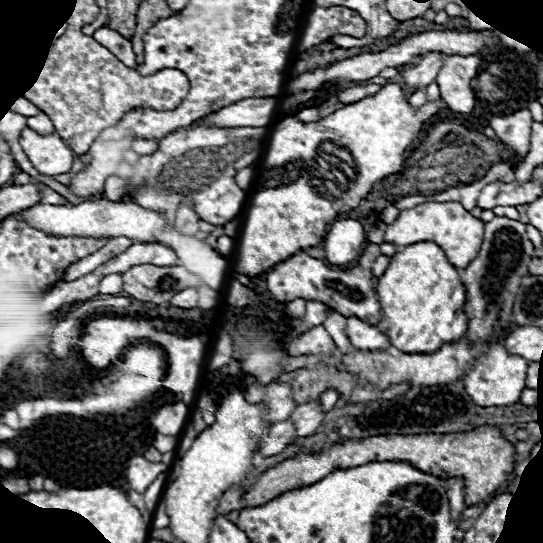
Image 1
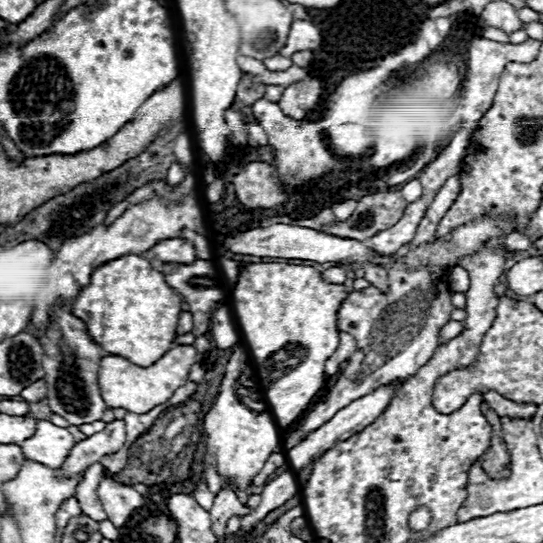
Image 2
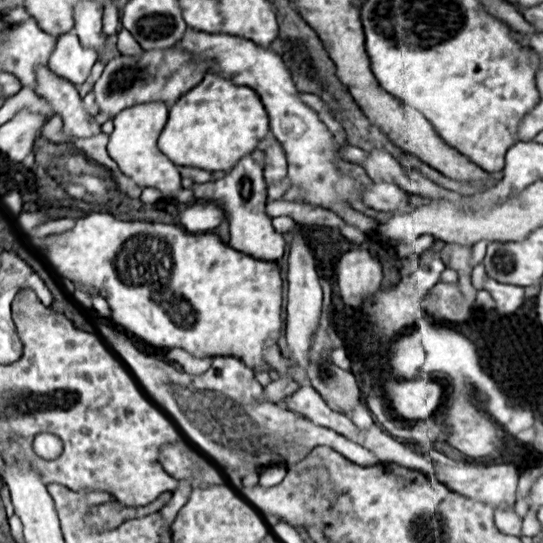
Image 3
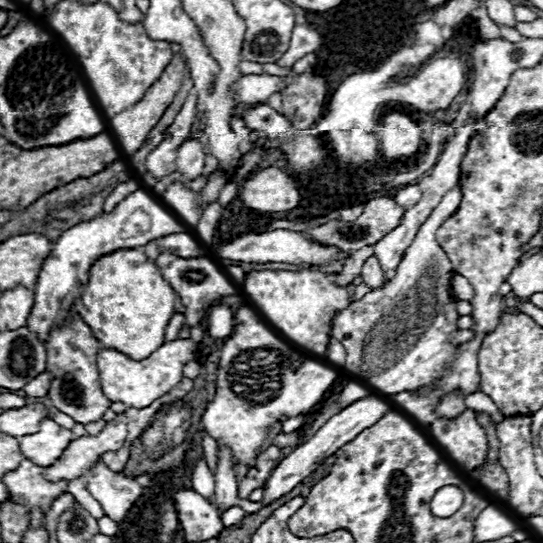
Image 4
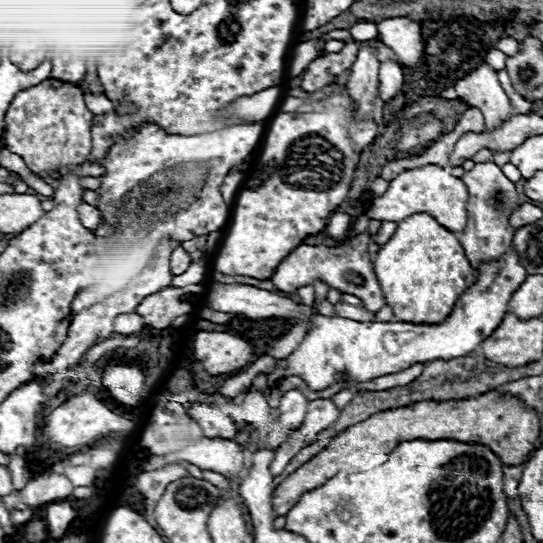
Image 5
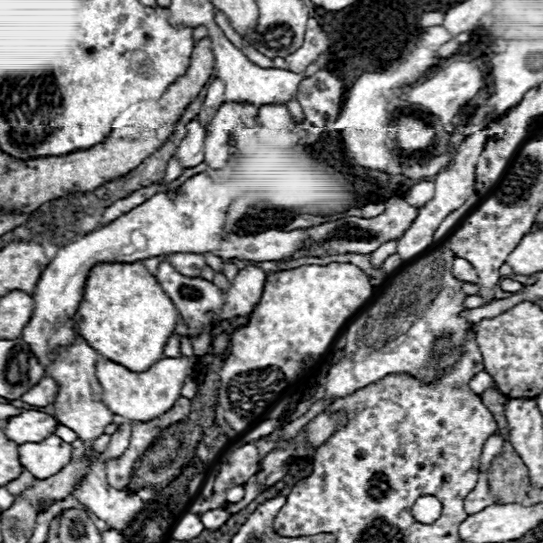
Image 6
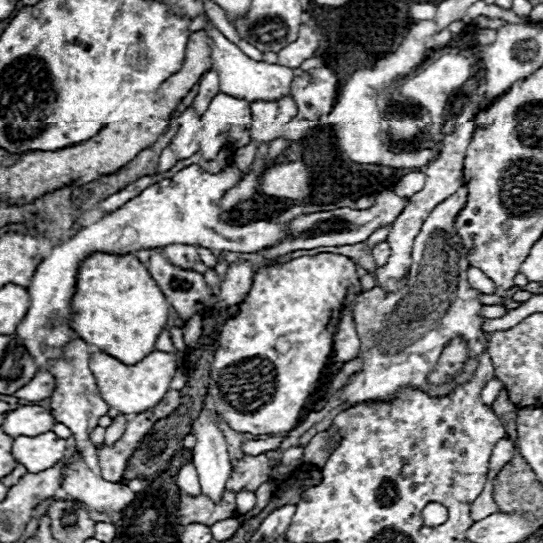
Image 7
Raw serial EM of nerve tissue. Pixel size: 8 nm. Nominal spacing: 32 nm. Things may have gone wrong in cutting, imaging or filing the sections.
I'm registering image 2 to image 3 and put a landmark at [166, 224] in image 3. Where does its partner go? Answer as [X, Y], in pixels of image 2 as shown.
[228, 360]

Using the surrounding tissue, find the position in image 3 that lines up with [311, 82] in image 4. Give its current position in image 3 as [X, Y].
[467, 308]

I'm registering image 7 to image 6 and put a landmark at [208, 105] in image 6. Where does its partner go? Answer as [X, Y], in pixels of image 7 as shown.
[200, 98]

